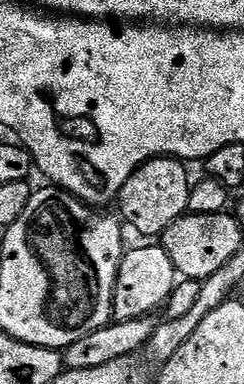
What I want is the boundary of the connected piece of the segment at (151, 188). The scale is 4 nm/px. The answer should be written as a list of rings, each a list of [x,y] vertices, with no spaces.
[[[159,157],[148,160],[128,175],[119,186],[116,200],[116,206],[122,210],[121,218],[125,226],[135,227],[142,235],[158,237],[166,231],[168,225],[187,214],[190,211],[192,178],[186,172],[186,167],[183,160]]]

